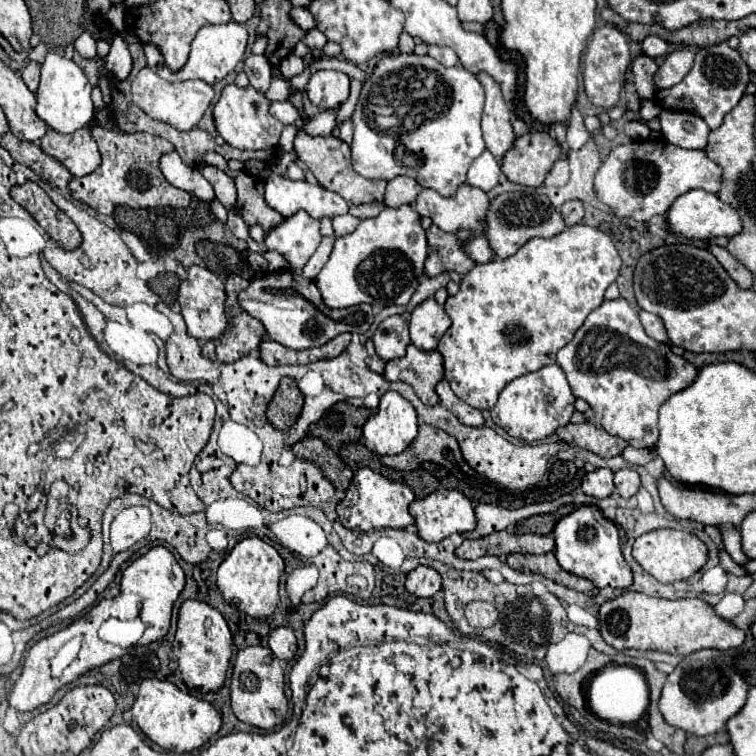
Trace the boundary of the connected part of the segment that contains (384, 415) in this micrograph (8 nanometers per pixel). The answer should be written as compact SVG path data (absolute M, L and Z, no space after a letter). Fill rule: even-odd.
M396 391L380 397L378 413L362 427L364 445L376 455L398 455L418 435L418 415L410 401Z

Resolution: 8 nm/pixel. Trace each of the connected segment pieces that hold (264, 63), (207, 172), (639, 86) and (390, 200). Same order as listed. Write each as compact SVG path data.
M248 55L244 61L244 73L256 91L268 91L272 81L272 67L268 67L268 59L264 59L264 55Z
M202 165L200 167L202 175L208 179L208 183L214 187L214 193L216 193L216 199L230 211L236 207L236 189L234 189L234 183L232 179L220 171L218 167L212 167L212 165Z
M638 55L632 61L632 73L634 73L634 87L642 99L654 99L656 85L654 85L654 75L658 71L658 65L654 59L646 55Z
M394 177L388 181L384 203L388 207L400 207L404 203L412 205L420 191L422 191L422 187L412 177Z

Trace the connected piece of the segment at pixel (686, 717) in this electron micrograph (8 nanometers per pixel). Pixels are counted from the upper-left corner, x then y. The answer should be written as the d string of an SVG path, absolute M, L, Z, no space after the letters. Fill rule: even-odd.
M704 649L684 657L668 675L660 697L660 711L666 723L684 729L688 735L712 735L724 729L726 721L744 707L748 689L744 677L722 661L720 651Z

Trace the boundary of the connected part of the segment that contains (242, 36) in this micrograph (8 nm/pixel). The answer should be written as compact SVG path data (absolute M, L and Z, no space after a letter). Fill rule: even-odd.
M230 21L226 25L204 25L196 39L192 41L192 51L190 51L190 57L188 57L188 63L184 69L180 69L178 73L172 73L166 65L164 65L164 57L162 53L154 47L154 45L144 45L144 53L146 53L146 59L148 59L148 67L160 75L162 79L166 81L186 81L186 79L202 79L206 83L216 83L216 81L222 81L236 65L238 61L244 57L244 51L246 51L246 41L248 41L248 31L236 23L236 21Z

